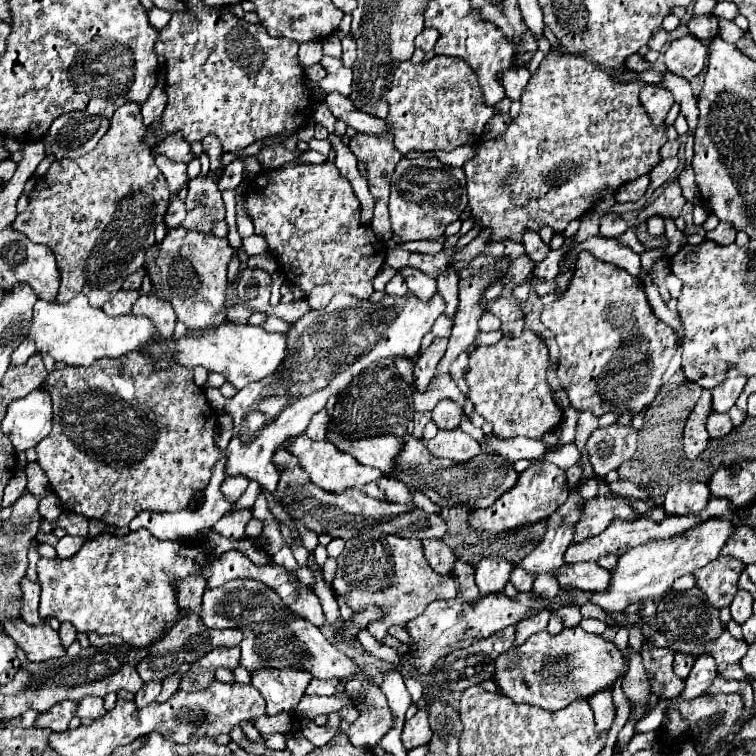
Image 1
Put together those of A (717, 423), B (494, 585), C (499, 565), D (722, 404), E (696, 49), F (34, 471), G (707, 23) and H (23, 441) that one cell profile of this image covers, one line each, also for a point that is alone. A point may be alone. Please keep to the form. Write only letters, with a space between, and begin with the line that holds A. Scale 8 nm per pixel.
A
B C
D
E
F
G
H

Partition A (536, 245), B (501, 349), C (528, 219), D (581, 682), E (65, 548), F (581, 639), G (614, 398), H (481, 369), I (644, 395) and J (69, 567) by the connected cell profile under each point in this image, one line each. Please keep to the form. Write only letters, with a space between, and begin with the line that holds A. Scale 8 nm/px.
A
B H
C
D F
E
G I
J

